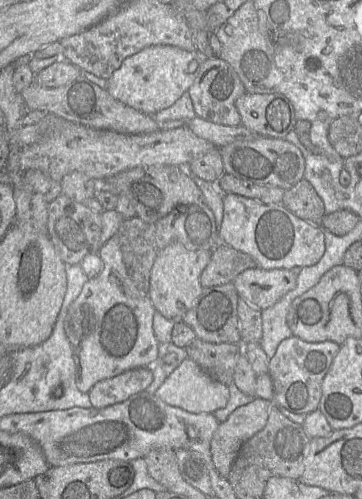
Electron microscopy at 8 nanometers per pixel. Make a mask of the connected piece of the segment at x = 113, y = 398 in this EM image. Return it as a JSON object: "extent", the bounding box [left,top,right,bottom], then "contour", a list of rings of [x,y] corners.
{"extent":[88,368,152,408],"contour":[[[151,368],[130,369],[97,382],[88,393],[89,399],[93,408],[106,408],[124,402],[131,396],[144,391],[152,381]]]}

